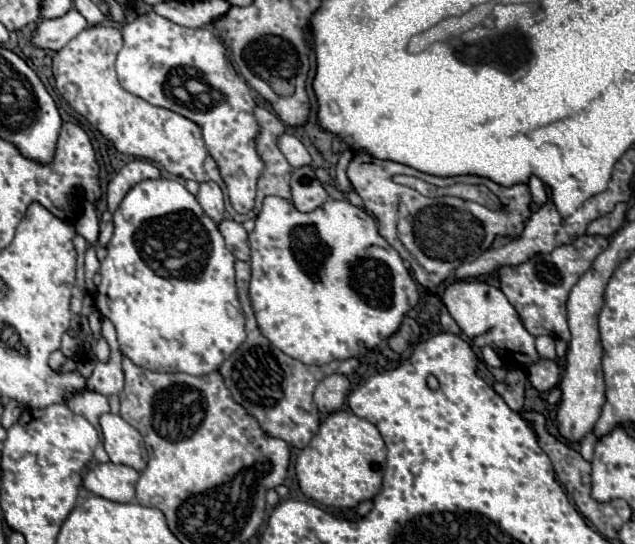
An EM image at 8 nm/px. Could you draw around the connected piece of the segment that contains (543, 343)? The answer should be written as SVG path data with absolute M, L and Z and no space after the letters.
M537 337L535 339L535 345L537 345L537 353L541 359L555 359L555 339L553 337Z

